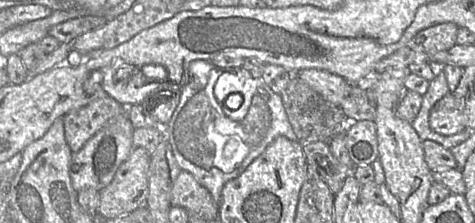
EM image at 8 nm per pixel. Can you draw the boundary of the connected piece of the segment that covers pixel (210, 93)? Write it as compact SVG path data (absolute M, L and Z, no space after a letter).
M195 60L190 63L189 81L180 90L179 103L167 125L162 126L163 132L170 142L173 155L177 164L182 170L188 171L193 177L205 187L211 194L213 200L220 206L221 194L224 184L239 176L257 157L259 157L266 147L271 144L277 137L285 136L286 138L297 141L293 128L288 121L286 111L283 106L281 95L275 93L263 80L262 77L254 78L250 73L241 67L218 68L210 61Z

